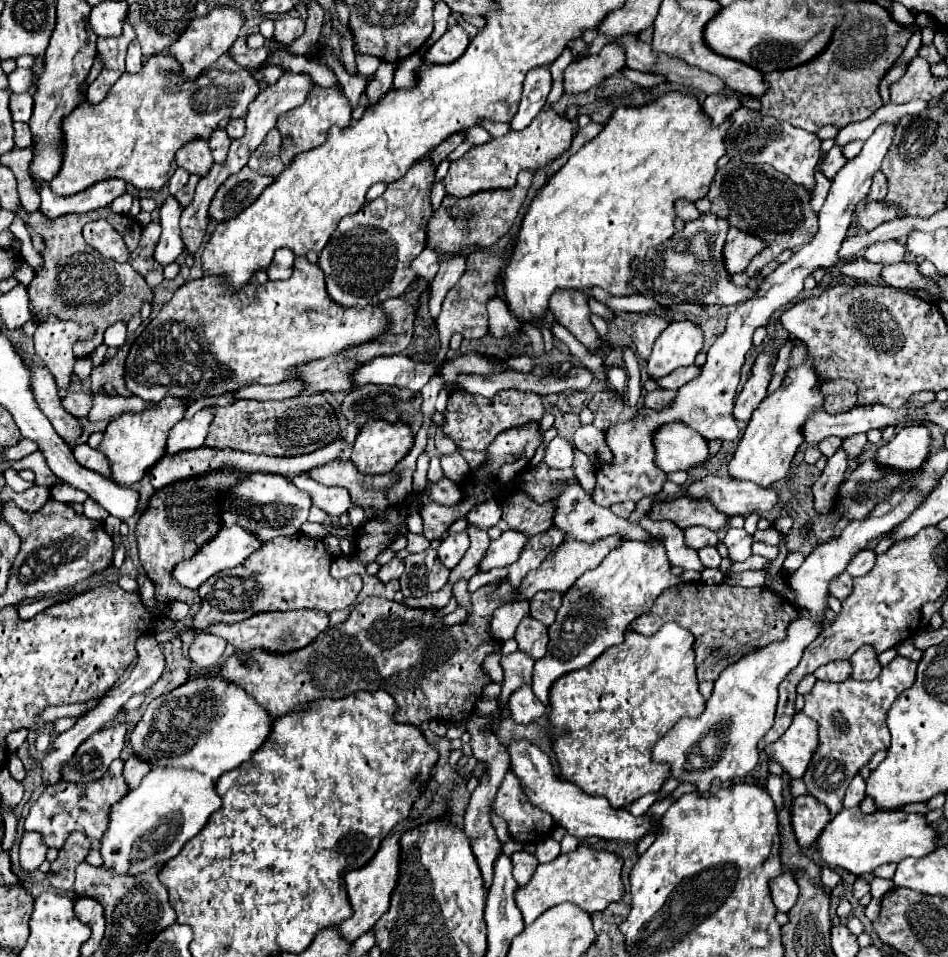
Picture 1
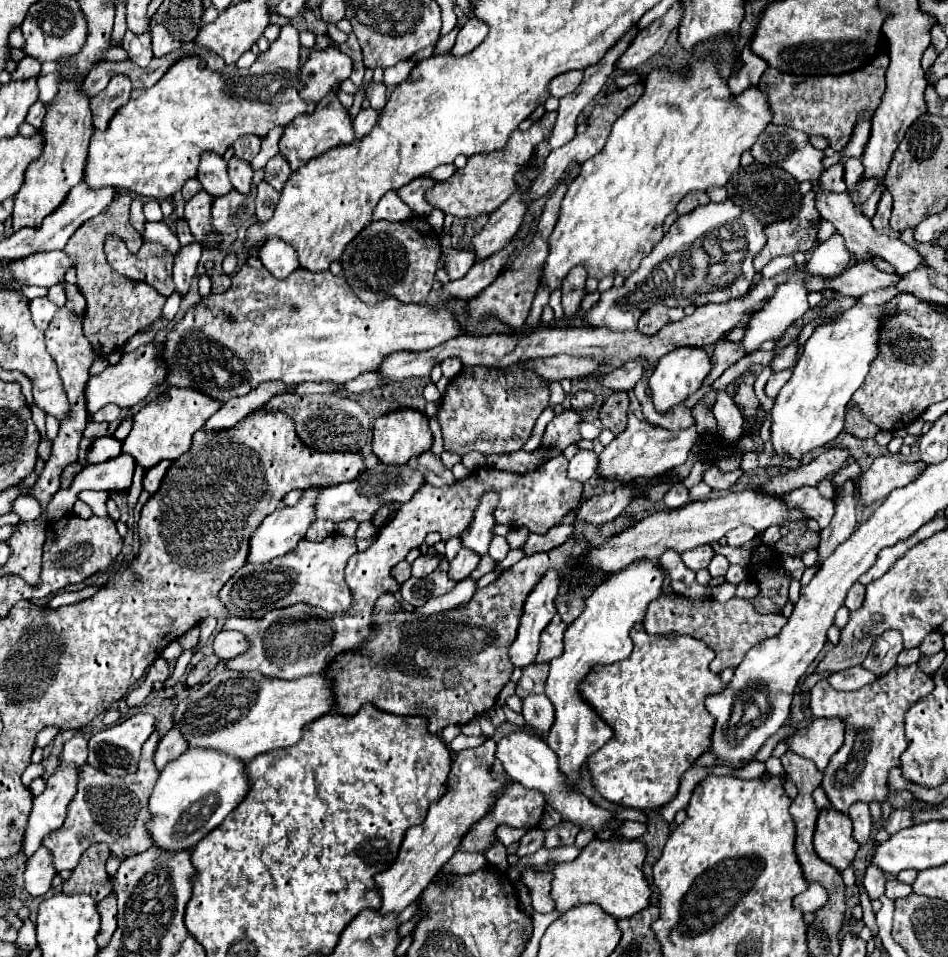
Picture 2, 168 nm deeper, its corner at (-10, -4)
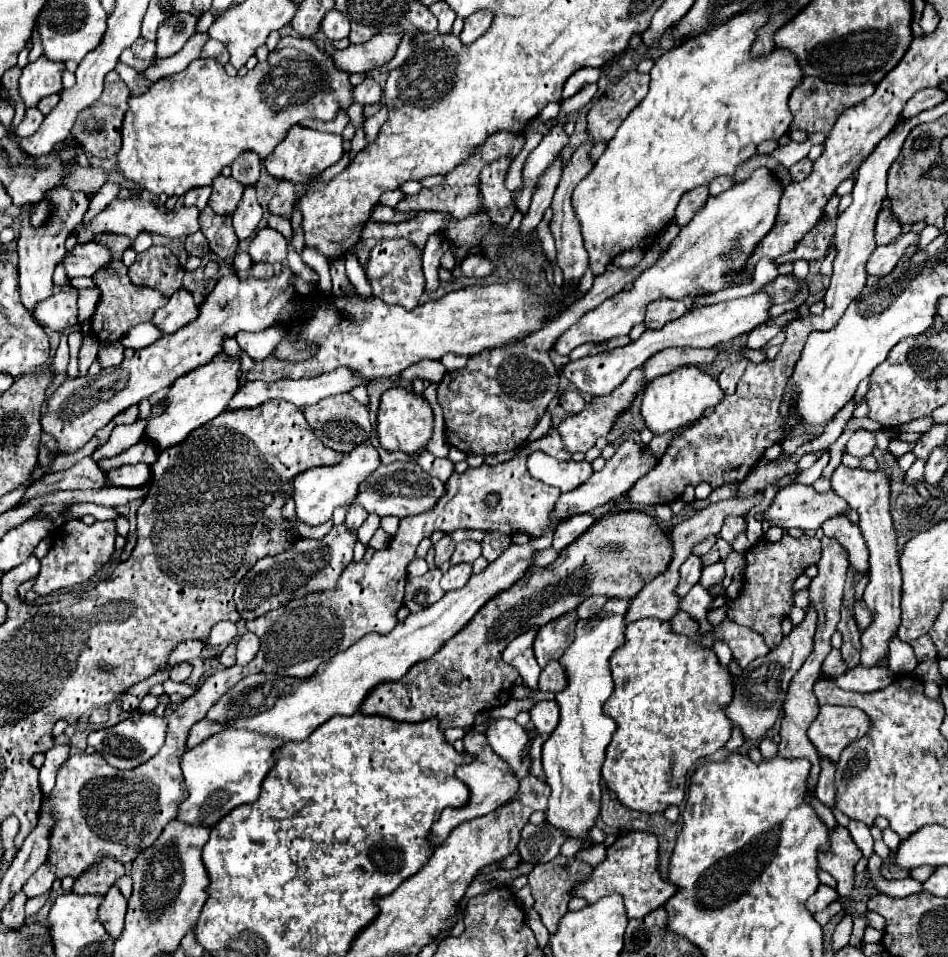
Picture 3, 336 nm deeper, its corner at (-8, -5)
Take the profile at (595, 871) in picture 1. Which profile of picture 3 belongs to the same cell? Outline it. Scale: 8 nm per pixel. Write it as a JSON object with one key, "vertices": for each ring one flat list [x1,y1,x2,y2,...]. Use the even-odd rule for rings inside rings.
{"vertices":[[631,831,621,835,607,849,607,859,593,869,593,881,585,881,585,885,581,885,575,895,587,899,589,903,595,903,601,897,613,893,623,895,627,917,633,919,641,919,647,913,659,909,677,893,677,885,663,879,659,873,659,841,653,833]]}

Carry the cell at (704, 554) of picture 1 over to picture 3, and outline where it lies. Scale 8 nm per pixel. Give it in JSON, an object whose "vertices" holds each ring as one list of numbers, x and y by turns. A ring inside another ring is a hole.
{"vertices":[[713,563,713,565,707,565,703,569,699,585,705,587,705,589,711,589,713,585,721,585,723,579,725,579,725,567,723,567,723,563]]}

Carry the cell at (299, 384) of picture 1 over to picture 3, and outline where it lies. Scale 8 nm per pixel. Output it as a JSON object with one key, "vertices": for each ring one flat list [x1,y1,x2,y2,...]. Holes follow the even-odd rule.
{"vertices":[[429,359,429,361,421,361,419,365,413,365,411,369,405,369,405,373,401,373,401,379,413,381,415,377,421,377,421,379,429,379,431,383,439,383,443,375,445,375,443,363,437,359]]}

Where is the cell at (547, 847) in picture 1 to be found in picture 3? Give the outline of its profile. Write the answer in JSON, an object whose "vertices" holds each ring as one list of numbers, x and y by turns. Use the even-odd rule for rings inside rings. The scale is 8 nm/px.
{"vertices":[[599,843,599,845,595,845,595,849,589,849,589,851,585,851,585,853,579,853,579,855,577,855,577,859,581,859,581,861,589,863,591,867,597,867,599,863,603,863,603,861,605,861,606,850,607,847,603,845,603,843]]}

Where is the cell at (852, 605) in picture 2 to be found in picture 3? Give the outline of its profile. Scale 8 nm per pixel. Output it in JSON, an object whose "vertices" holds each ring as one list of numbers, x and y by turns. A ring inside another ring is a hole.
{"vertices":[[855,601,855,605,853,605,853,613,855,613,855,621,857,621,857,627,859,629,867,629,869,625,871,625,871,615,869,615,869,609,867,609,867,605,861,601,861,603,857,603]]}

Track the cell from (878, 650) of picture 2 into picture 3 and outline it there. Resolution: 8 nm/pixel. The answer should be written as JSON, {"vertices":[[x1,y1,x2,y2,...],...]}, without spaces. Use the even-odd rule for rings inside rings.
{"vertices":[[839,465,831,475,831,489,849,501,851,509,857,509,859,513,859,527,863,531,863,537,869,545,869,583,865,587,865,605,873,613,875,621,869,629,861,633,861,665,873,667,877,661,881,661,889,651,889,637,897,631,901,623,901,569,899,569,899,551,897,551,897,537,895,527,891,521,891,503,889,503,889,481,885,479,885,473,879,469,875,473,863,471,863,469,849,469,845,465]]}

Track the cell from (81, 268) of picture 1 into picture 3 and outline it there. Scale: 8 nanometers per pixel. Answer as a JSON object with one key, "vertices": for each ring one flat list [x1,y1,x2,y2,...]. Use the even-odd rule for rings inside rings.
{"vertices":[[97,237,95,239,97,243,109,247,113,251,113,263,107,267,107,269,101,269,93,279,97,283,97,287,101,289,101,301,93,313,93,333,103,341,103,343,113,343,113,341,119,341,121,335,125,335,133,325,139,325,139,323,147,323,151,321,153,313,159,309,159,307,165,307,167,305,167,297,163,297,161,293,153,291,153,289,147,289,147,287,137,287,129,281,127,277,127,269,121,261,121,255,125,249,131,247,133,241,125,241,125,237]]}

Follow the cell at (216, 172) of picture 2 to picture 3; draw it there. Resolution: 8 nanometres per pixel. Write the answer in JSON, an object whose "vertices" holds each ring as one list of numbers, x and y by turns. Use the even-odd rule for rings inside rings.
{"vertices":[[217,177,217,181,213,181,213,193,209,199,209,207,217,213,217,215,233,215,239,201,243,195,243,185,237,185,237,181,233,181,233,177]]}

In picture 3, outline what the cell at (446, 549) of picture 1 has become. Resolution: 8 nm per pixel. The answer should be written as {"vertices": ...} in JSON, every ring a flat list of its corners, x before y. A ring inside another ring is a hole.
{"vertices":[[453,565,447,573,441,577,441,589,443,591,455,591,465,587,465,583,471,577,471,565]]}

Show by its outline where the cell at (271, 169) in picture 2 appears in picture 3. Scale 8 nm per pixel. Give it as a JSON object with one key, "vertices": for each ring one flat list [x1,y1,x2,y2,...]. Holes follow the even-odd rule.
{"vertices":[[279,181,279,187,277,187,277,193,275,197,271,199,269,203,269,211,273,215,281,215,281,217,287,217,291,219,291,213,293,213,293,207,299,199,299,187,301,185,293,185,289,181]]}

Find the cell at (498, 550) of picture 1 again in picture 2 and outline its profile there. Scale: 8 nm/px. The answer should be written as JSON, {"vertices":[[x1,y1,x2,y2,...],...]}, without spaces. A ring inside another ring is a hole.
{"vertices":[[557,524,557,526,549,528,545,534,529,534,529,538,521,550,525,552,525,556,537,554,537,552,549,552,549,550,557,548,559,544,567,542,571,534,573,534,573,524]]}

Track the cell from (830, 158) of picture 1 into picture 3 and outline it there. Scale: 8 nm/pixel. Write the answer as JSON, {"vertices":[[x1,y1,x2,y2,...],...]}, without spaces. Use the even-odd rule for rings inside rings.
{"vertices":[[833,195,829,205,825,207,825,217,813,227,813,231,809,231,801,239,801,245,797,245,797,249,793,249,793,253,779,257,775,263,789,263,789,261,797,261,797,259,805,259,805,261,823,259,829,251,831,241,833,241,835,221,837,221,837,215,839,215,837,205,839,205,839,197]]}

